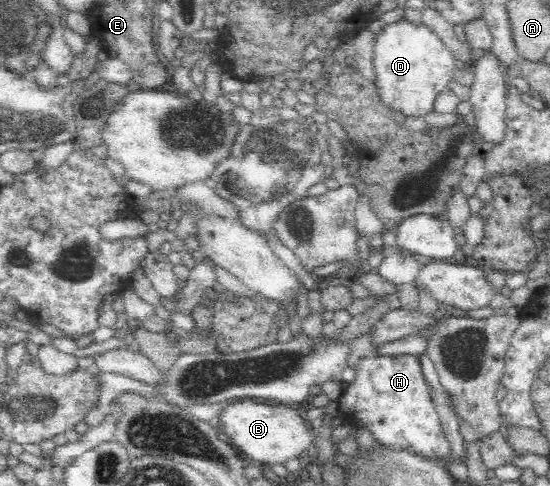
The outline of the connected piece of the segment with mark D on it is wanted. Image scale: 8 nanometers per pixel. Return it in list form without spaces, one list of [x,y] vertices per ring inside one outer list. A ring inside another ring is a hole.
[[[406,20],[383,28],[376,36],[372,59],[376,96],[391,112],[399,110],[404,116],[425,116],[433,111],[435,99],[453,80],[456,69],[454,56],[433,31],[423,23],[415,25]]]

